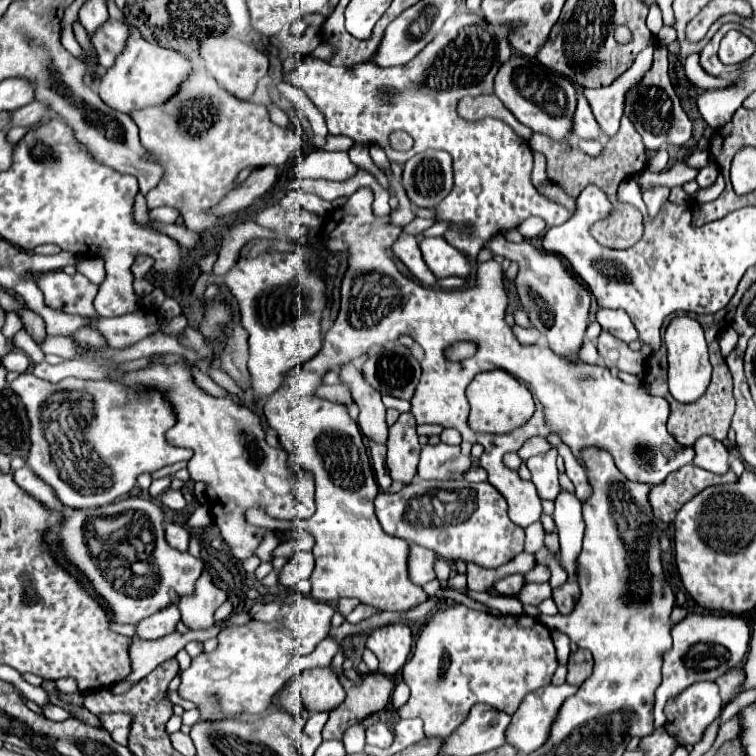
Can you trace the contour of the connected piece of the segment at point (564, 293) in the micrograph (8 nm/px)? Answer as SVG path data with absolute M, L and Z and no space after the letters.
M499 233L491 237L491 241L485 243L485 249L489 249L494 256L500 255L505 259L519 263L519 277L515 279L517 295L523 303L523 309L529 313L529 319L533 327L545 335L549 347L559 357L577 363L579 361L579 349L585 339L587 319L589 319L589 303L591 293L579 279L565 267L561 257L555 257L553 253L543 253L543 249L523 241L523 243L509 243Z

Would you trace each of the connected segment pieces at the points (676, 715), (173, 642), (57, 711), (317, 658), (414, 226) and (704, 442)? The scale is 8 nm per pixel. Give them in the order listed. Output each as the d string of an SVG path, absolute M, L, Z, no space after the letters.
M713 681L695 683L671 701L665 729L679 737L681 745L695 745L719 715L721 703L719 687Z
M217 623L217 627L209 629L209 631L201 631L201 633L189 631L185 635L173 633L163 639L157 639L157 641L143 641L139 637L133 637L133 645L131 645L133 673L131 673L131 677L127 677L127 681L141 681L161 663L173 659L185 647L187 641L205 641L209 637L217 637L221 627L225 627L225 623Z
M49 705L43 709L43 715L47 719L53 719L53 721L65 721L69 717L69 713L63 709L63 707L57 707L57 705Z
M327 637L327 639L323 639L315 647L313 653L301 657L301 667L303 669L309 669L309 667L325 667L325 665L331 663L329 659L337 653L337 649L339 649L339 643L333 637Z
M417 217L413 223L409 223L407 227L403 227L403 231L409 231L409 233L415 235L415 233L421 233L421 231L429 229L433 223L435 223L433 219L421 219L421 217Z
M701 437L695 445L695 465L705 469L705 471L711 471L711 473L727 473L729 471L729 461L727 461L727 447L713 439L713 437Z

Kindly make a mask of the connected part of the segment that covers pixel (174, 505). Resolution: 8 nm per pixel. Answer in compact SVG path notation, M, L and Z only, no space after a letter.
M165 489L161 495L159 495L159 501L165 505L165 507L169 507L169 509L173 509L173 511L181 511L183 507L185 507L185 499L183 499L183 493L179 491L179 489Z

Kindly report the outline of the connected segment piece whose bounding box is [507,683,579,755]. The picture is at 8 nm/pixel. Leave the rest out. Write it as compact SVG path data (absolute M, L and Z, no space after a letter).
M563 683L563 685L547 685L547 687L541 687L533 693L529 693L523 703L519 705L519 709L515 711L513 715L513 721L507 729L507 743L517 747L523 755L527 753L533 753L537 751L539 747L543 747L549 739L549 733L551 733L551 725L555 723L557 715L559 715L559 709L561 705L565 703L567 697L575 695L577 693L577 685L569 685L569 683Z

